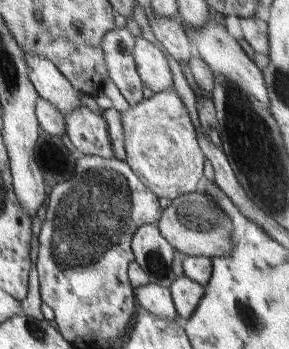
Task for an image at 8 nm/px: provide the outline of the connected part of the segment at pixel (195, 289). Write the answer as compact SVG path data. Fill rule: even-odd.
M183 275L176 279L170 289L182 320L189 320L204 297L206 288Z

